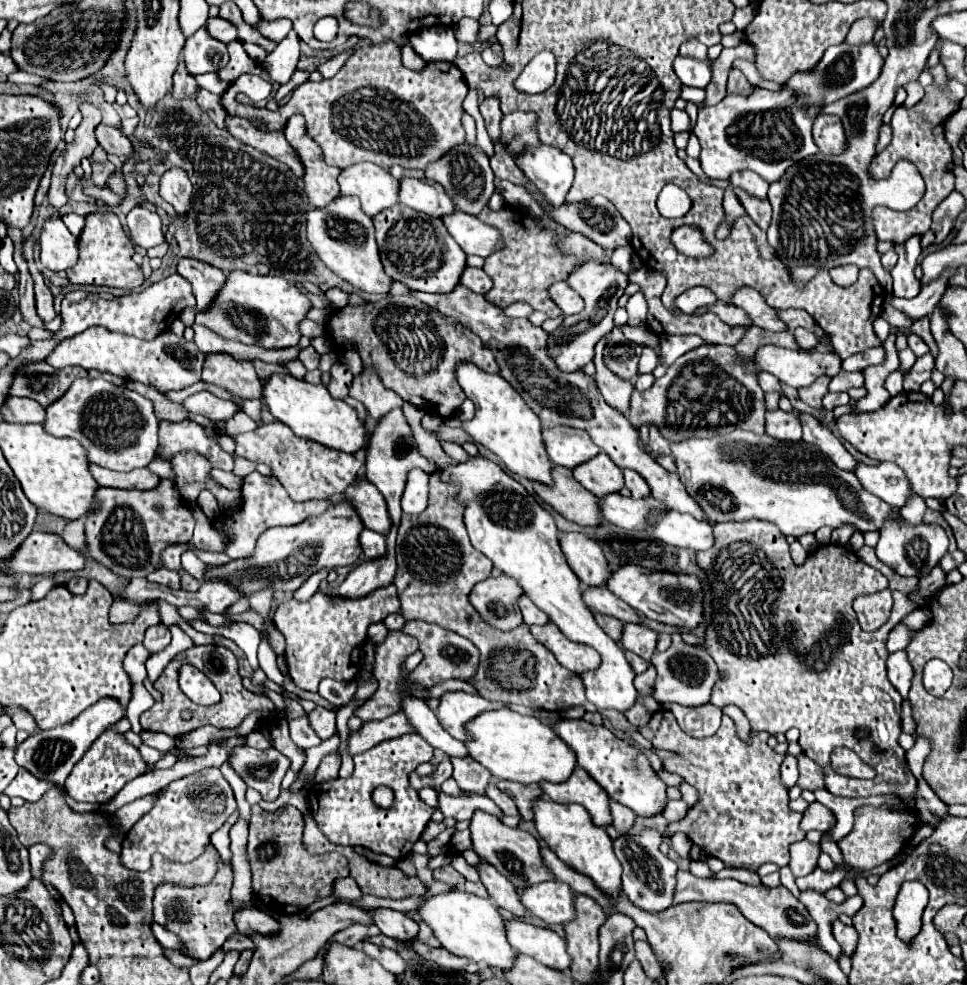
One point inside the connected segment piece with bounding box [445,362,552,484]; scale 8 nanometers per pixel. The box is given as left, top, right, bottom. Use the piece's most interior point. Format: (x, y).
(503, 423)

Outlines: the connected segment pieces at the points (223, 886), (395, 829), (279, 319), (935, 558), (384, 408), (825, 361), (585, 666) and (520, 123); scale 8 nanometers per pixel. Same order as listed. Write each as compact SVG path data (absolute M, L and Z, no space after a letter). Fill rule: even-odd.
M222 864L218 876L206 886L184 887L178 884L160 884L154 896L154 920L164 926L168 932L176 934L182 940L184 952L188 956L206 960L218 948L222 948L224 940L236 932L236 924L232 914L236 908L230 904L230 876L232 868Z
M404 734L396 740L384 740L378 746L354 756L354 772L350 778L336 778L324 784L312 784L308 800L312 816L331 842L340 846L366 846L374 852L388 854L394 860L404 858L412 852L414 842L430 822L434 808L424 804L418 792L410 786L408 774L418 764L428 762L434 748L418 734ZM376 786L388 786L394 790L394 804L390 808L378 808L372 802L372 790Z
M232 270L224 286L204 312L196 312L196 322L214 330L226 340L256 344L262 348L288 348L298 344L298 322L310 308L308 298L282 276L260 276L244 270Z
M900 514L888 516L878 540L878 558L902 576L926 576L948 552L948 536L938 524L908 524Z
M366 368L360 376L352 380L350 396L360 400L374 420L380 420L386 412L400 408L404 404L404 400L396 392L390 392L388 388L384 388L380 378Z
M760 346L754 354L760 370L774 374L782 384L802 388L812 384L818 376L836 376L840 372L840 356L834 352L820 354L818 350L786 350L782 346Z
M548 622L544 626L528 626L532 636L542 642L556 658L558 662L568 668L570 672L586 672L586 670L594 670L600 664L600 656L598 652L588 646L588 644L578 644L568 640L560 628L554 622Z
M510 112L502 116L502 142L508 150L508 154L512 154L514 158L522 156L526 152L528 146L542 146L540 138L538 138L538 116L534 112Z

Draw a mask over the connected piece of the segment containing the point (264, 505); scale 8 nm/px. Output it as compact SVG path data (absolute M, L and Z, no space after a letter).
M252 472L244 478L242 486L242 506L234 510L232 514L220 514L212 526L218 534L226 536L228 540L224 542L224 554L230 558L242 558L250 556L254 550L256 538L262 530L272 528L272 526L294 526L304 522L308 516L320 516L324 514L330 506L334 506L332 500L308 500L308 502L294 502L288 494L286 488L274 478L274 476L262 476L258 472Z

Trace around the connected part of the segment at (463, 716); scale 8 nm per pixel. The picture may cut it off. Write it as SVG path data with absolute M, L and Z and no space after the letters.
M464 690L444 692L438 698L438 702L440 702L436 708L438 722L442 724L444 730L448 730L458 740L466 740L466 732L464 732L466 720L472 720L474 716L478 716L478 712L502 706L502 704L482 700L482 696L466 694Z

